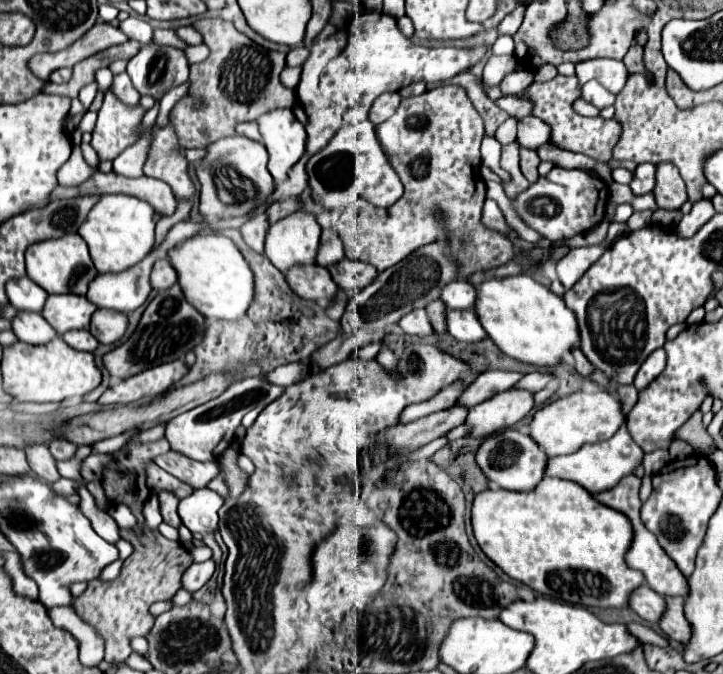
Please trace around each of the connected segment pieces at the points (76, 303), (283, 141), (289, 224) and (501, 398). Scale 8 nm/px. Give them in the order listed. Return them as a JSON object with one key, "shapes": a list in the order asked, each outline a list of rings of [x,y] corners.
{"shapes":[[[[48,295],[42,317],[58,335],[64,335],[70,329],[86,329],[94,311],[96,307],[82,295]]],[[[274,109],[256,119],[262,143],[268,151],[268,169],[274,181],[284,181],[286,173],[304,153],[306,131],[292,109]]],[[[294,211],[270,225],[266,233],[266,257],[280,271],[298,263],[314,263],[320,233],[322,229],[314,213]]],[[[510,389],[494,395],[492,399],[474,405],[466,423],[472,425],[470,437],[484,439],[500,429],[508,429],[522,421],[534,407],[534,393],[526,389]]]]}

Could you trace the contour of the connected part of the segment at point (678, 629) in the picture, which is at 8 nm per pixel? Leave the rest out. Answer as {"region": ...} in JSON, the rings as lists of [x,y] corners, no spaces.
{"region":[[[666,597],[666,609],[658,621],[662,633],[680,643],[684,643],[690,637],[690,625],[686,625],[682,603],[682,597]]]}

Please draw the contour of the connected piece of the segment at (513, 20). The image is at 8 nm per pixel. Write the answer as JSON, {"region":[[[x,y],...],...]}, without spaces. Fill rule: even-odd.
{"region":[[[520,3],[512,13],[508,13],[508,15],[504,17],[504,21],[498,25],[500,35],[514,35],[514,33],[520,29],[526,7],[528,7],[528,3]]]}

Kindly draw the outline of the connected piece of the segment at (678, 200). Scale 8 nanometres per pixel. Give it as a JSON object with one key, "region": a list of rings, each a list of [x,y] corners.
{"region":[[[660,163],[656,167],[656,203],[660,209],[680,209],[686,201],[686,185],[672,163]]]}

